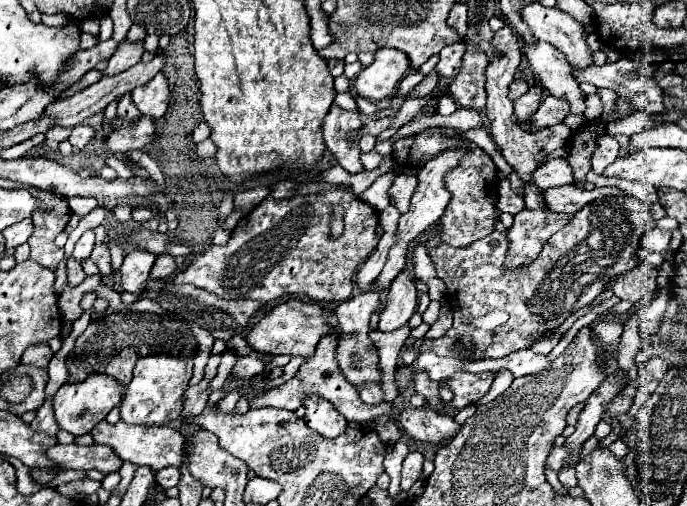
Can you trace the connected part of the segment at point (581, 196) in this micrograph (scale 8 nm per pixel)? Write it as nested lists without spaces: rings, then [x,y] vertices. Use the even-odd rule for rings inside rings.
[[[568,184],[560,188],[548,188],[544,190],[544,202],[552,212],[568,212],[576,214],[582,210],[586,204],[604,198],[604,196],[626,196],[624,190],[620,188],[596,188],[592,192],[584,190],[580,184]]]

